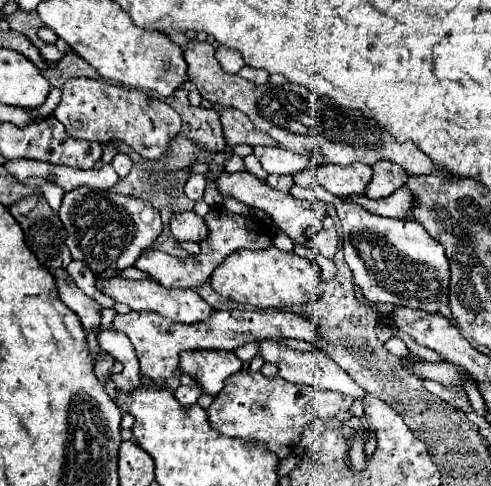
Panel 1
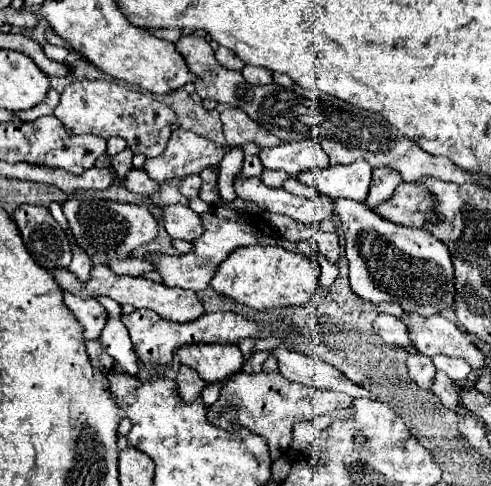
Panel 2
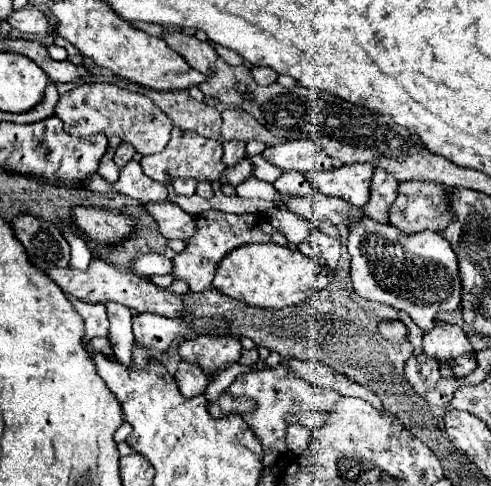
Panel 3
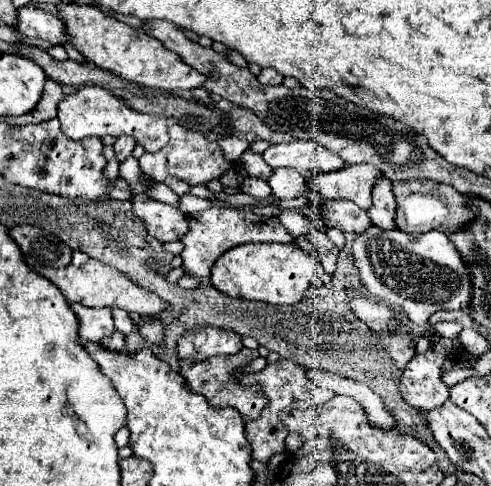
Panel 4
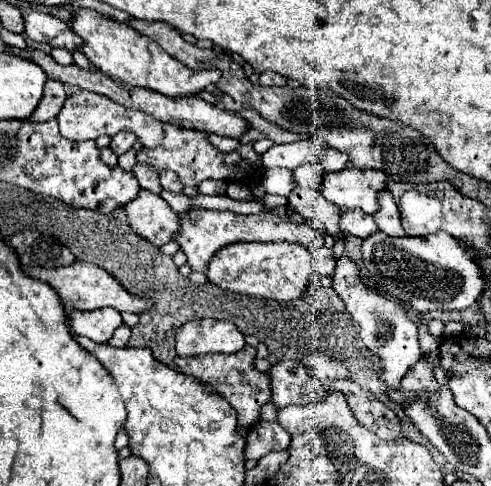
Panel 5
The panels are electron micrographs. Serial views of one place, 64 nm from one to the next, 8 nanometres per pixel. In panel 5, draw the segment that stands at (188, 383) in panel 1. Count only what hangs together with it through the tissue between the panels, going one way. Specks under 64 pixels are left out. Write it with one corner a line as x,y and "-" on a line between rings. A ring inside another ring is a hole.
246,346
236,354
204,354
204,356
192,356
192,358
176,358
176,364
180,372
194,376
202,384
210,384
220,396
224,396
230,406
238,412
238,424
240,426
252,426
260,418
262,404
270,402
270,386
268,376
254,370
256,360
256,348

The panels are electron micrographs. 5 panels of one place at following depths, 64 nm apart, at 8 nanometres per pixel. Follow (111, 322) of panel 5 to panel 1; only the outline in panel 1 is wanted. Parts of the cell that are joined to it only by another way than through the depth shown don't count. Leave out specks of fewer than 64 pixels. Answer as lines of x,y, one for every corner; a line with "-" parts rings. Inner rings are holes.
56,270
54,278
56,278
58,292
60,292
60,300
80,316
84,330
90,332
94,326
100,326
102,306
96,304
92,298
88,298
84,292
80,292
80,288
76,288
76,284
72,284
66,270

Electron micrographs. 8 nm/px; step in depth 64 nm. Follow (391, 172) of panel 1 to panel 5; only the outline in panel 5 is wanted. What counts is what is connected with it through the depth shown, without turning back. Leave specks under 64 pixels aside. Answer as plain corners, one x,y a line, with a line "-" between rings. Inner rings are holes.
384,188
384,192
380,192
380,196
376,196
376,200
380,200
380,210
372,214
372,218
376,220
378,228
382,232
386,232
388,236
404,236
404,228
400,224
400,212
398,206
392,198
392,194

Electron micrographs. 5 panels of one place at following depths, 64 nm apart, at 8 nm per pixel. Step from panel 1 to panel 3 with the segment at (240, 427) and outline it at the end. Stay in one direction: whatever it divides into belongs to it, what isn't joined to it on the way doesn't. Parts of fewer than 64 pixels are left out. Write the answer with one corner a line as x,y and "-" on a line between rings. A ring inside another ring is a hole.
278,364
276,368
264,368
258,372
246,372
236,376
236,380
226,388
230,396
246,396
256,402
254,410
248,414
242,414
248,428
260,438
264,448
264,464
272,466
276,460
286,452
286,428
288,428
288,416
310,412
310,410
330,410
334,406
334,392
332,390
320,390
304,380
294,378
284,364

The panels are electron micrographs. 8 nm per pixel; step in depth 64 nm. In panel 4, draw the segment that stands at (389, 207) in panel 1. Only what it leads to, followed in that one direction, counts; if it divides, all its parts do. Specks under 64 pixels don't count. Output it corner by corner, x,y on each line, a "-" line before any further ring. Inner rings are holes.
432,180
394,182
394,196
396,196
396,228
412,236
430,230
440,232
460,230
468,220
472,220
472,212
468,212
464,206
464,196
450,188
448,184
436,184

